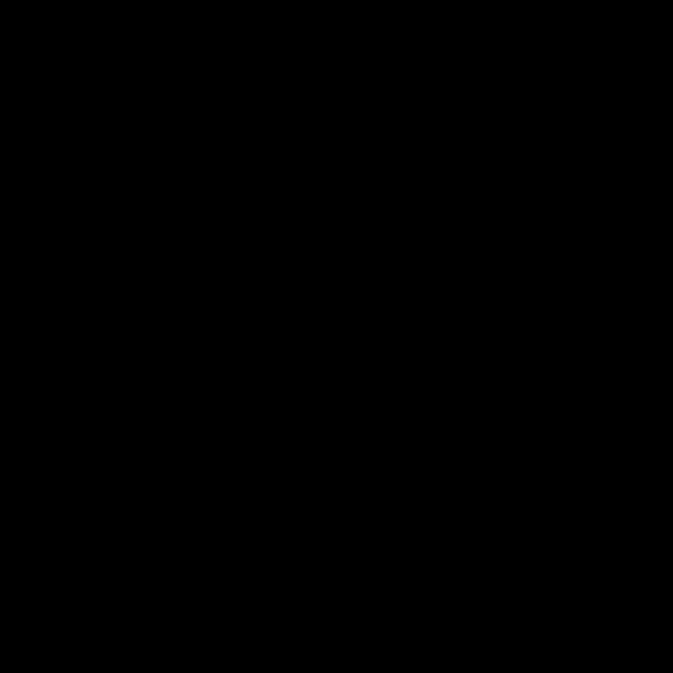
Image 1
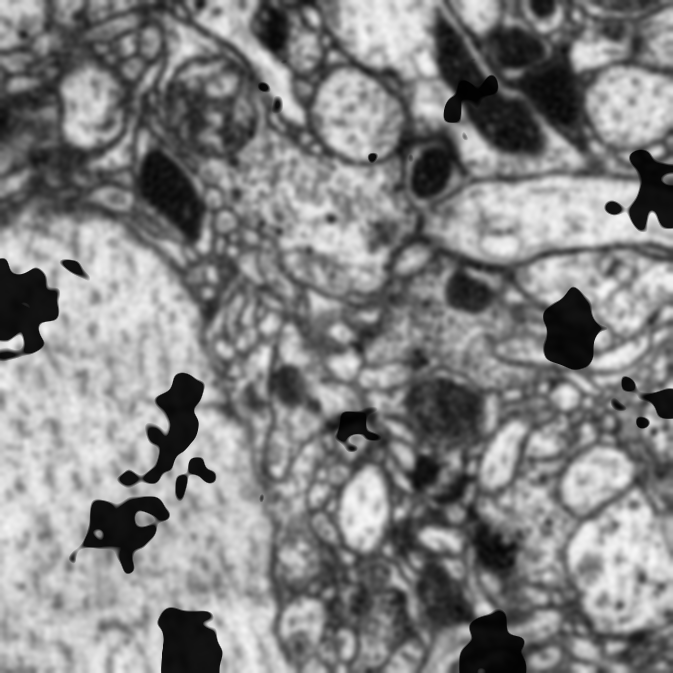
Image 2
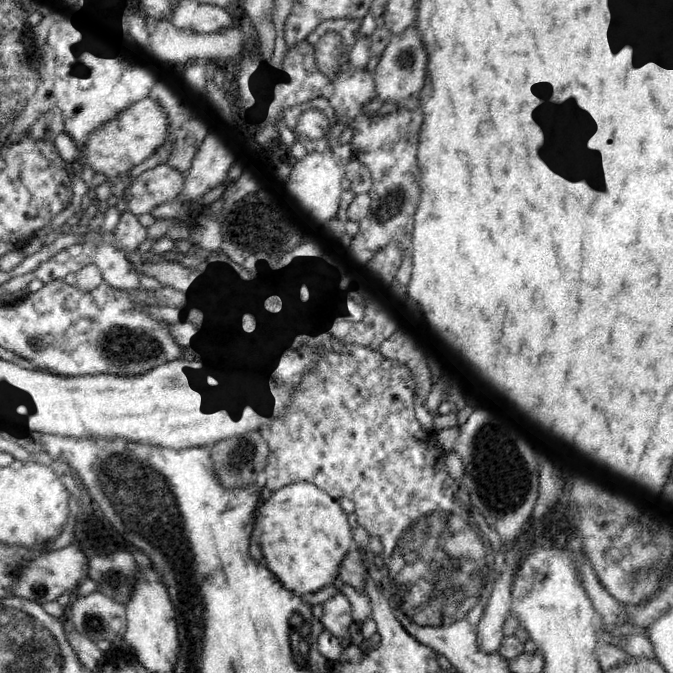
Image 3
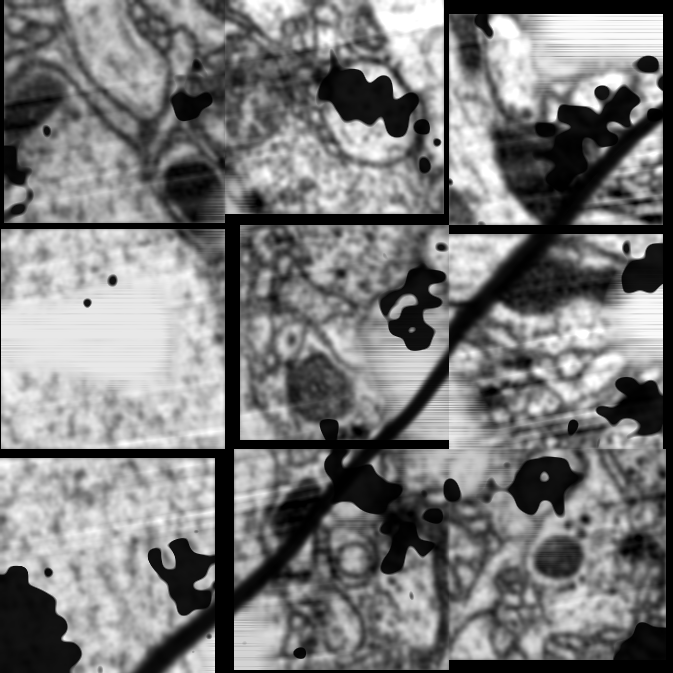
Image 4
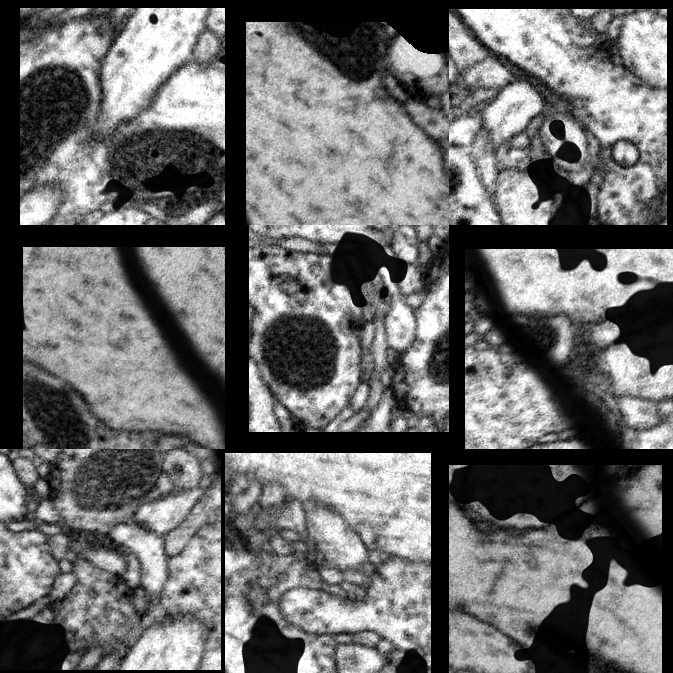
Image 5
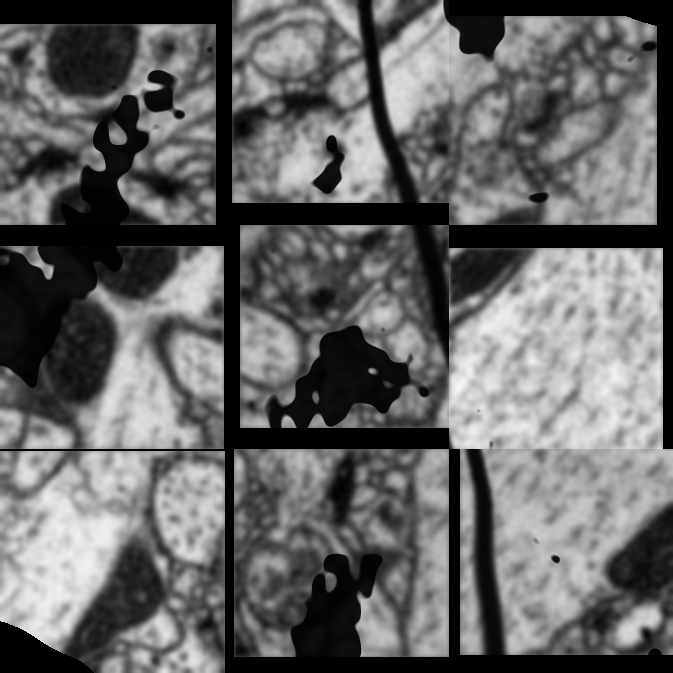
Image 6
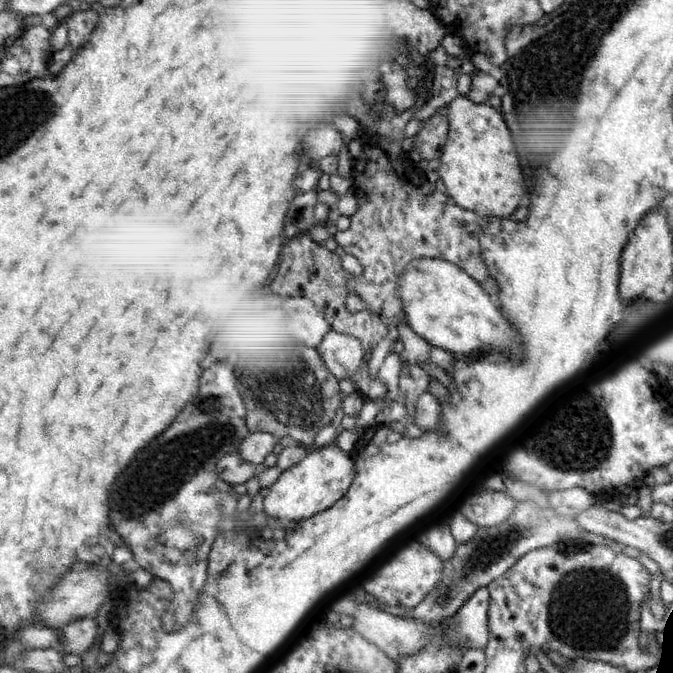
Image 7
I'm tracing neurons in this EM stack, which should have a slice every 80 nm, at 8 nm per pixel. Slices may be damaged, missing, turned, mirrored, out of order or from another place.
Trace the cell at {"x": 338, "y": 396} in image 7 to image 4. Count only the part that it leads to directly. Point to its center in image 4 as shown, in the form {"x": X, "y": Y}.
{"x": 330, "y": 402}

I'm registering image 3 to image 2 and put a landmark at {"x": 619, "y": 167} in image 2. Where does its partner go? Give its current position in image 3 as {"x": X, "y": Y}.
{"x": 41, "y": 449}

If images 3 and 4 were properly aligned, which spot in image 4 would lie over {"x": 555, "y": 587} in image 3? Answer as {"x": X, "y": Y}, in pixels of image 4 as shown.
{"x": 121, "y": 86}

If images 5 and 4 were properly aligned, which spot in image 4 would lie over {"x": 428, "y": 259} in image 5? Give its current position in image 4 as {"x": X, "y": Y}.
{"x": 545, "y": 372}

